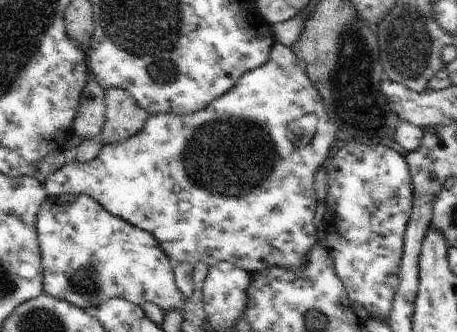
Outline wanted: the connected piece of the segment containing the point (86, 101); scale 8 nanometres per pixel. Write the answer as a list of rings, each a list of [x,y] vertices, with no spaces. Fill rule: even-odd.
[[[91,79],[80,94],[78,113],[72,125],[75,134],[83,141],[94,139],[102,133],[106,123],[105,90]]]

